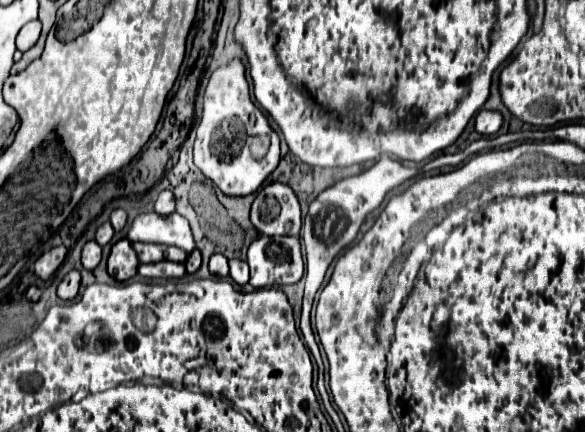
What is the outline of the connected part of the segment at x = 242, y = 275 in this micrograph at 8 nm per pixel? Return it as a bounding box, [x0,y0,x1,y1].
[230,260,248,284]

